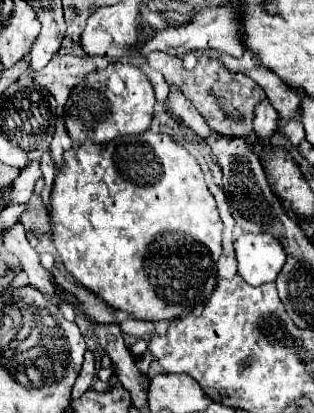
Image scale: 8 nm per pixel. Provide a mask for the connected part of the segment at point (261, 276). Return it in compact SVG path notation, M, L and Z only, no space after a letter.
M241 234L235 240L239 262L239 276L251 284L261 286L275 282L285 264L285 250L273 234Z

